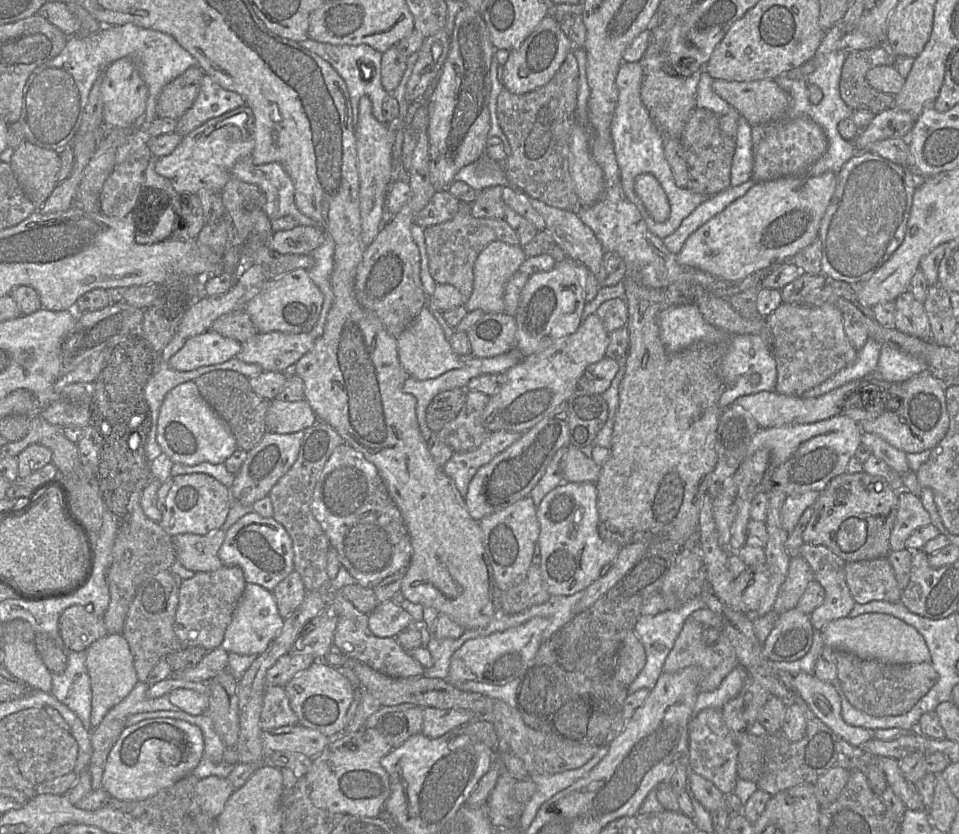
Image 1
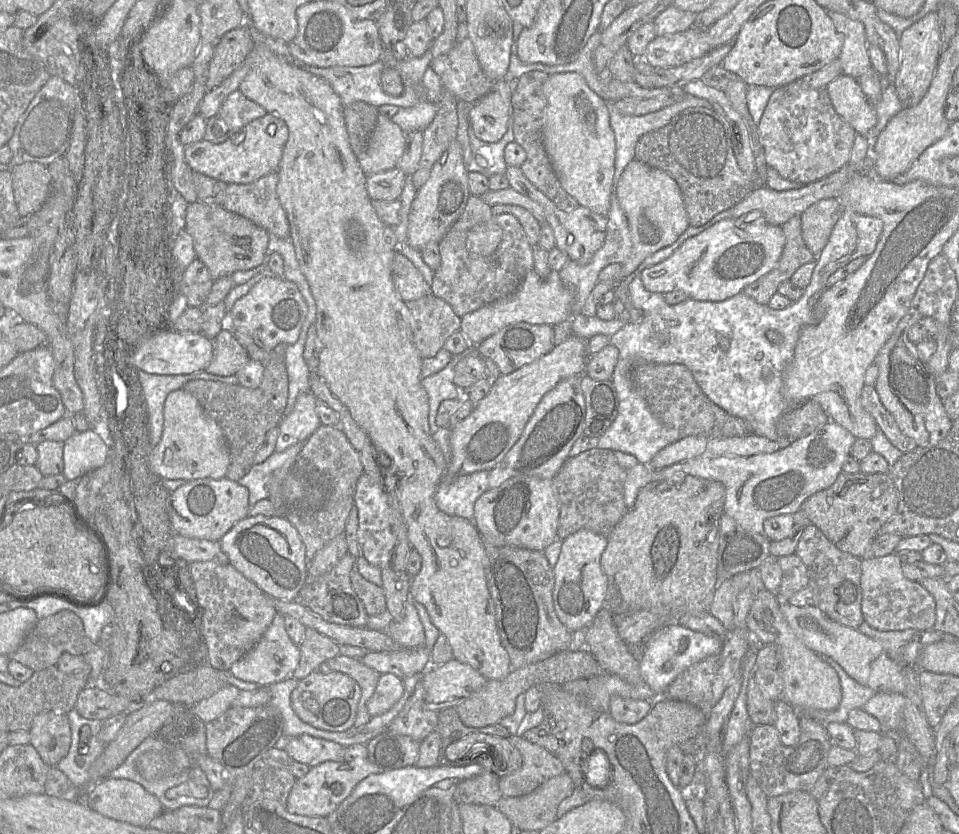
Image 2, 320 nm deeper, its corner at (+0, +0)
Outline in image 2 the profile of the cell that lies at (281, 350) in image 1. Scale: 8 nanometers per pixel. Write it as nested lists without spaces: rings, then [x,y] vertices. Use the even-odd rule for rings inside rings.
[[[225,327],[213,340],[214,355],[205,371],[217,376],[234,376],[250,360],[230,327]]]

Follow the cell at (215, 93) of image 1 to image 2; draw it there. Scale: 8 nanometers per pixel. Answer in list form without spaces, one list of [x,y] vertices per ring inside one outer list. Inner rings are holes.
[[[236,90],[227,96],[218,113],[206,120],[204,140],[222,143],[251,121],[266,114],[262,106]]]

